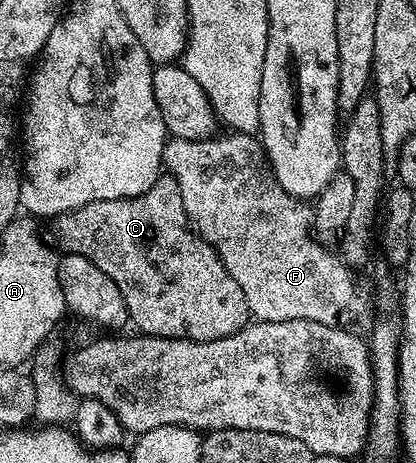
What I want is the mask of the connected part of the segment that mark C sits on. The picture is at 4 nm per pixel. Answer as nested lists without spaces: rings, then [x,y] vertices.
[[[162,174],[155,182],[155,186],[151,186],[151,190],[147,190],[138,196],[123,198],[122,200],[91,202],[87,206],[76,208],[74,212],[64,212],[62,216],[52,217],[50,224],[53,224],[49,228],[50,234],[53,235],[51,244],[58,253],[67,256],[79,254],[83,258],[87,258],[87,262],[95,262],[95,266],[99,266],[99,270],[103,270],[103,274],[107,274],[107,278],[111,278],[111,282],[115,282],[115,286],[119,286],[119,294],[123,296],[123,302],[129,311],[132,327],[137,327],[134,329],[138,333],[146,336],[170,336],[176,340],[218,340],[235,334],[240,328],[244,328],[246,324],[250,323],[251,317],[247,306],[247,298],[243,298],[243,290],[239,290],[239,282],[235,282],[235,278],[231,278],[231,274],[227,274],[223,262],[217,257],[212,246],[190,227],[183,206],[183,198],[179,194],[179,186],[173,176]]]

